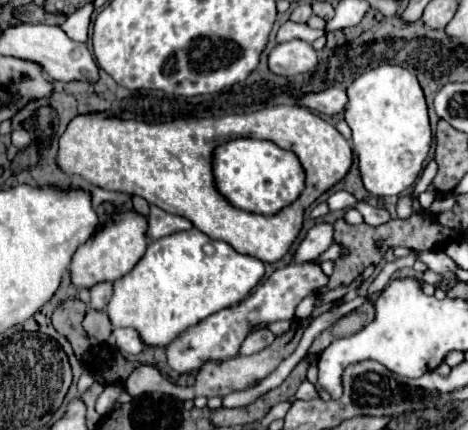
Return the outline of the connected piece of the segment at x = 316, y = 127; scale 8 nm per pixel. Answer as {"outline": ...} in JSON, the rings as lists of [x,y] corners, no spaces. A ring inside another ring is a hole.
{"outline":[[[271,106],[243,116],[231,114],[201,118],[201,122],[165,122],[161,126],[117,122],[117,118],[105,118],[105,114],[77,116],[59,138],[57,160],[67,174],[77,174],[105,190],[143,196],[149,204],[191,220],[195,228],[209,234],[213,240],[229,242],[237,252],[263,262],[275,262],[297,238],[305,208],[347,176],[353,164],[353,150],[335,126],[315,112],[299,106]],[[235,138],[269,140],[283,150],[291,150],[305,172],[305,188],[299,198],[281,208],[275,216],[245,212],[233,206],[217,190],[211,164],[213,150]]]}

